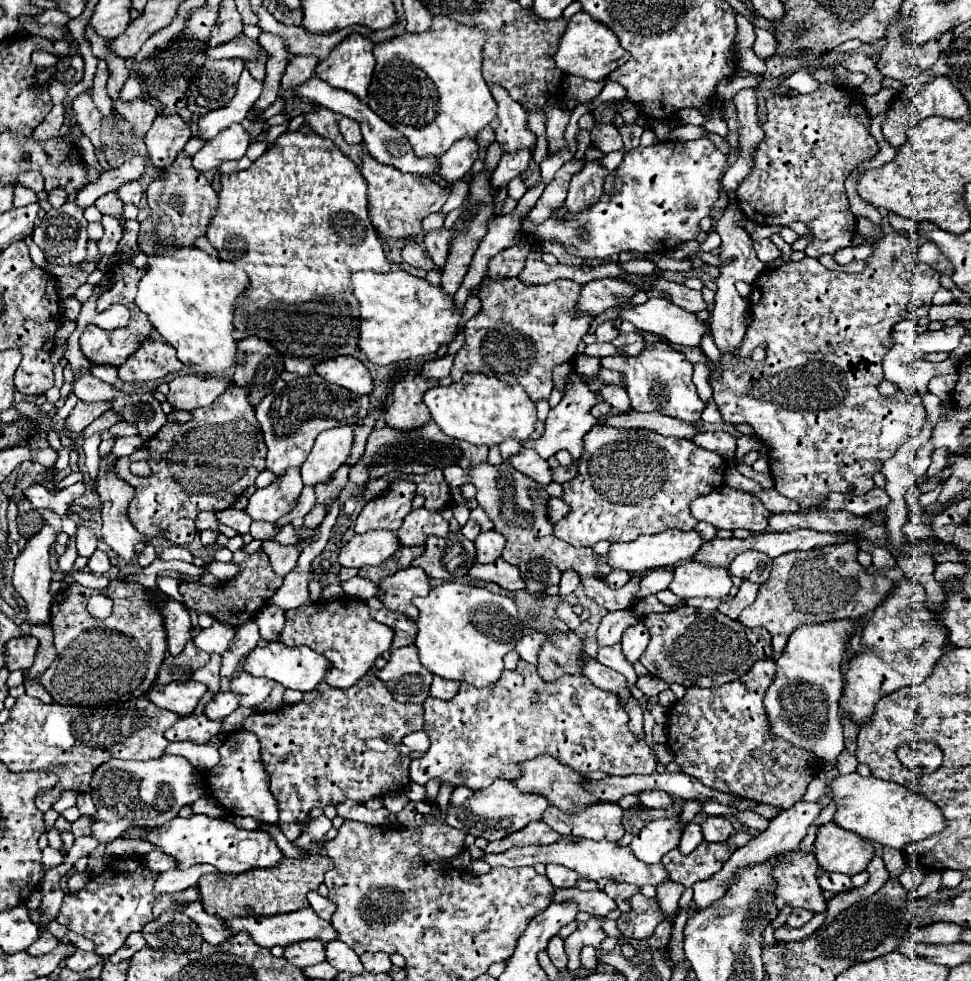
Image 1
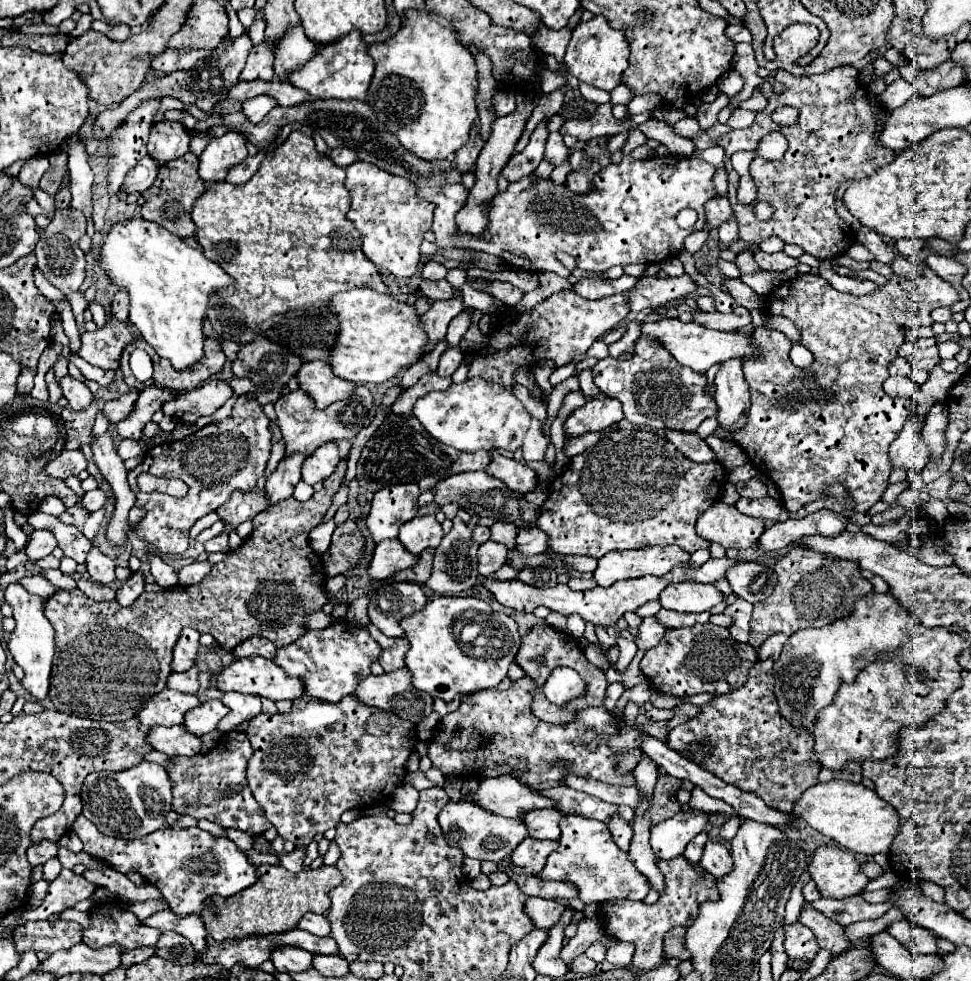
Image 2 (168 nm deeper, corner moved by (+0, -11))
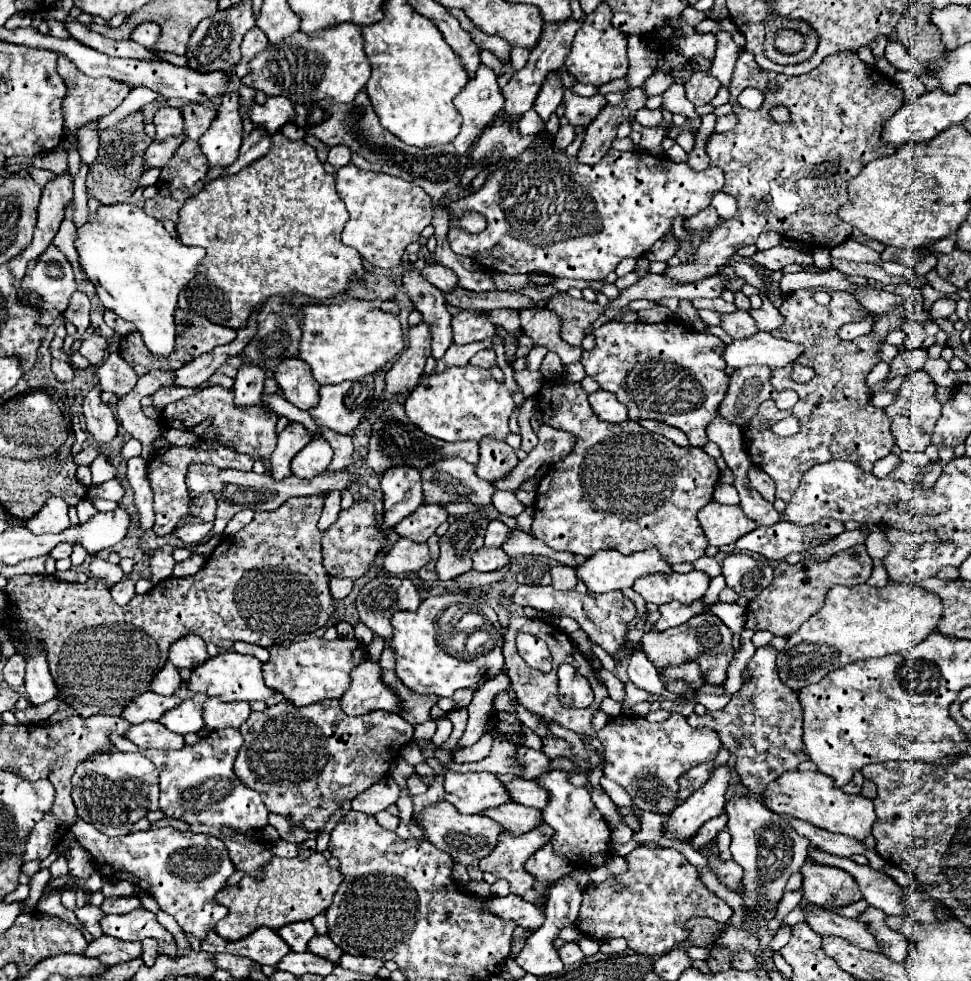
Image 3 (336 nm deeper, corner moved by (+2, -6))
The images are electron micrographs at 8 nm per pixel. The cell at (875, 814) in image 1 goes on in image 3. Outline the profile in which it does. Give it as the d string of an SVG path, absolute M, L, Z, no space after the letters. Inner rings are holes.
M784 772L784 776L766 788L764 804L776 814L790 814L818 828L856 838L860 842L870 836L872 824L876 822L874 800L864 798L862 794L842 792L834 786L834 780L822 772Z

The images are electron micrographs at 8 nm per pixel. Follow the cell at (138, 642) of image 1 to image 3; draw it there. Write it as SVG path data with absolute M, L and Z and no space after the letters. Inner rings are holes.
M326 494L292 496L272 512L256 510L254 520L236 534L226 536L194 576L170 576L150 592L132 598L126 606L118 606L112 600L110 590L96 578L88 578L84 584L62 582L54 576L38 574L10 578L4 592L16 600L16 608L8 608L10 624L6 628L10 630L10 636L18 636L26 630L44 644L50 674L70 708L82 708L82 716L120 714L136 696L150 690L152 678L168 660L170 646L186 634L202 634L202 640L212 642L222 650L230 650L238 640L268 648L312 634L328 622L334 604L328 590L330 576L324 570L320 554L322 532L316 528L324 510L324 498Z

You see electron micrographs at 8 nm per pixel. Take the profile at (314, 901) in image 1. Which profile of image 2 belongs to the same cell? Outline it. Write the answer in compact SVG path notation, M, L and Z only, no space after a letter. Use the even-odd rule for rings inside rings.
M306 913L302 917L302 921L298 923L298 929L304 929L316 937L326 937L330 935L330 923L324 915L316 915L316 913Z

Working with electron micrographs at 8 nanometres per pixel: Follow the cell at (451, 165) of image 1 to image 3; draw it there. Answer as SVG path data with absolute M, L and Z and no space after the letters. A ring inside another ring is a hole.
M478 66L476 78L456 96L456 108L464 122L460 134L454 138L454 146L458 154L470 154L476 138L504 108L504 96L496 82L496 74L488 66Z

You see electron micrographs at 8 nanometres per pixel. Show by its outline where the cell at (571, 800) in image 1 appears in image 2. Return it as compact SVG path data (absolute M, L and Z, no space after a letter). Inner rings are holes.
M512 775L480 779L474 795L464 797L464 799L470 803L482 805L482 809L486 809L494 815L502 815L502 817L520 817L532 809L542 809L542 807L554 805L554 801L524 787Z

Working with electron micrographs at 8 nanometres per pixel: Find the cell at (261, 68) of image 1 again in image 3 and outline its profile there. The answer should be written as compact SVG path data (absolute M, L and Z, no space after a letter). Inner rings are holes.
M252 28L246 36L244 36L244 40L242 40L242 46L240 46L240 50L242 50L242 60L240 60L240 64L236 66L236 76L246 76L248 72L250 72L250 60L256 56L256 54L260 54L264 48L268 46L268 38L264 36L264 32L260 30L260 28Z

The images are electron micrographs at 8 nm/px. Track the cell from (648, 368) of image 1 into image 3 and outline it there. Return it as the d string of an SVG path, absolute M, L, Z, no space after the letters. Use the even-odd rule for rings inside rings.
M612 320L600 326L594 334L596 346L582 354L582 366L586 368L586 374L600 384L602 390L612 392L628 408L632 420L654 418L666 422L668 426L676 426L686 432L692 446L704 446L708 442L706 426L716 416L730 380L724 372L726 364L720 356L720 338L712 336L710 332L696 332L678 320L666 320L660 324L626 324Z

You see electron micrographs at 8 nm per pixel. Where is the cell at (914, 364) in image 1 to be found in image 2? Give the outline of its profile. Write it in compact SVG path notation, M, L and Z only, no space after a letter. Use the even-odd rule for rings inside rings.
M898 355L898 357L890 363L888 371L890 371L890 375L910 375L910 373L912 373L912 367L910 367L910 363L908 363L904 357Z

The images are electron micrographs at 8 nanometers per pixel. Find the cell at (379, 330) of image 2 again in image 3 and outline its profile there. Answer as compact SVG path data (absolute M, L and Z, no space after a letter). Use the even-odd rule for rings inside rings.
M348 298L330 306L310 304L304 306L302 314L304 326L298 358L308 362L316 382L322 386L372 376L406 348L406 336L398 316L384 312L370 300Z

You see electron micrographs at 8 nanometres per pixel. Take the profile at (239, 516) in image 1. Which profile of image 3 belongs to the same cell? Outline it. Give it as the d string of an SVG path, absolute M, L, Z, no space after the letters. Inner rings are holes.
M198 520L196 522L186 522L180 528L176 528L174 534L178 538L182 538L184 542L200 542L200 540L204 540L208 536L212 526L214 526L212 522L198 522Z

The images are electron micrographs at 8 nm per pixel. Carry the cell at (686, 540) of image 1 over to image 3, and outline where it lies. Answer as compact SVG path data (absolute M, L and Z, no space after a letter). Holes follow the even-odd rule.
M648 548L642 552L634 552L634 554L620 554L616 550L600 550L594 556L590 556L582 566L578 566L578 578L586 582L590 592L610 592L610 590L624 590L630 588L634 584L636 578L640 576L648 576L654 572L672 572L672 566L660 556L660 552L656 548Z

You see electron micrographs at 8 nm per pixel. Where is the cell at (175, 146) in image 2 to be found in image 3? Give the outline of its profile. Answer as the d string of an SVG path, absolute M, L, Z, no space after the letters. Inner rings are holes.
M170 106L160 108L154 116L154 124L156 124L156 142L164 142L172 136L180 138L184 134L184 130L182 130L184 120L182 120L182 112L178 108L170 108Z

